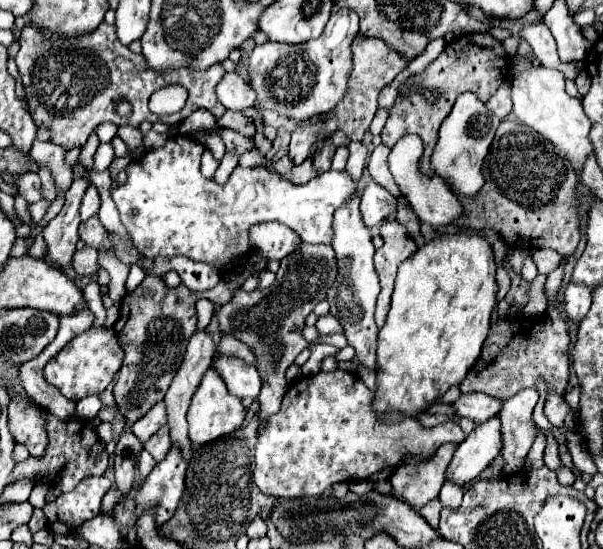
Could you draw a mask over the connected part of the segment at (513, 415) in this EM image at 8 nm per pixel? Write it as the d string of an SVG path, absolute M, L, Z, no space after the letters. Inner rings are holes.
M524 388L522 392L518 392L510 400L506 400L502 410L500 410L502 440L504 440L502 456L506 460L506 466L502 470L504 476L508 476L512 472L518 472L524 466L524 458L526 458L526 454L528 454L530 446L532 446L532 440L534 440L534 422L530 418L532 418L532 410L534 410L536 402L538 402L538 392L534 388Z

